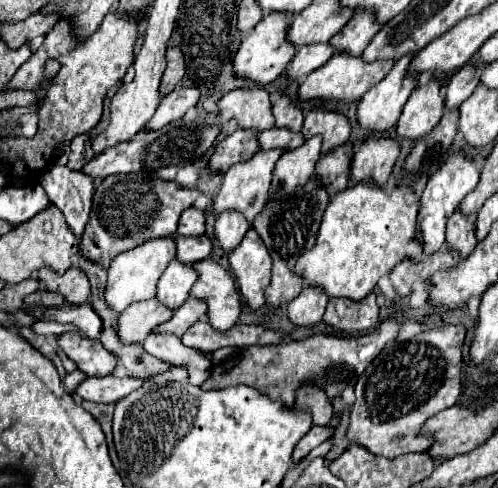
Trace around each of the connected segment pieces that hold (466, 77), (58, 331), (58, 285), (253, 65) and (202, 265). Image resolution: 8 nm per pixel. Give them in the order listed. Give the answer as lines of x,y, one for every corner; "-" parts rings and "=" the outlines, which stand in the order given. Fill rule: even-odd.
463,66
459,72
455,72
455,76
451,76
449,84
447,84
447,98
445,98
445,108
459,108
467,96
473,94
473,90
477,88
479,80
475,80
477,70
473,66
=
35,322
33,326
31,326
31,330
35,332
35,334
41,334
41,336
61,336
61,334
65,334
65,332
71,332
71,330
75,330
73,326
63,326
63,324
55,324
55,322
=
71,266
63,276
57,276
49,268
37,272
37,280
49,292
59,292
65,296
67,304
85,304
89,298
89,280
83,270
=
263,16
261,22
243,36
243,42
233,58
233,74
241,80
251,80
261,86
273,82
289,64
289,60
295,56
295,46
291,46
285,40
289,26
289,16
=
209,258
199,260
191,266
199,274
197,282
191,288
191,296
207,302
209,324
219,332
233,328
241,314
241,296
235,290
233,276

